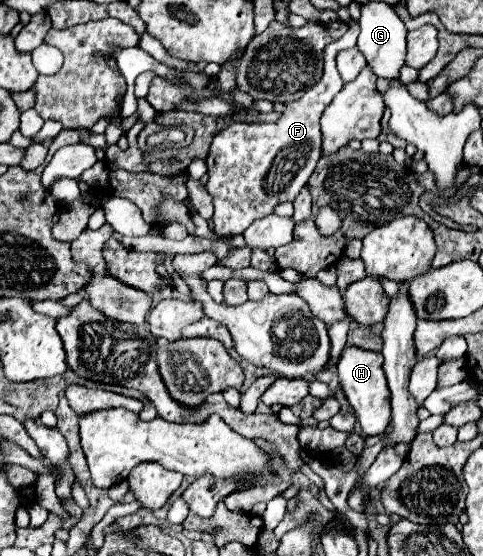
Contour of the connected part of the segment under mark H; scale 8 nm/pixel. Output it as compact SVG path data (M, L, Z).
M348 347L344 349L336 367L340 377L340 387L344 389L346 399L352 405L362 431L366 435L382 435L390 425L390 391L382 371L382 355L358 347Z

